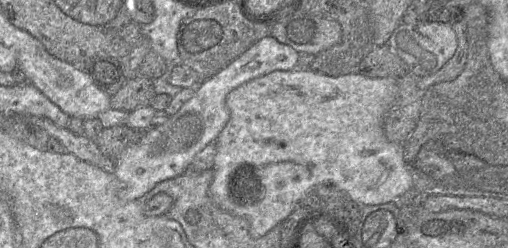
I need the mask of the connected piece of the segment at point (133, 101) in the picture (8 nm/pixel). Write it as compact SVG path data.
M137 76L127 80L122 88L111 96L111 109L132 112L149 105L155 95L152 80Z

